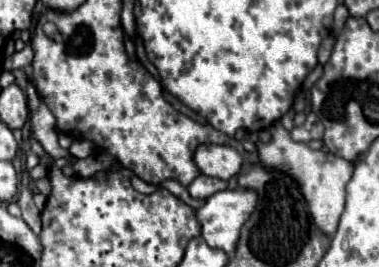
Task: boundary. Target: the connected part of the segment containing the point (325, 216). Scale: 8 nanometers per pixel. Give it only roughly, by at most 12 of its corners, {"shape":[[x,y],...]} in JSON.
{"shape":[[281,122],[259,164],[289,172],[323,234],[333,236],[355,162],[291,140]]}

